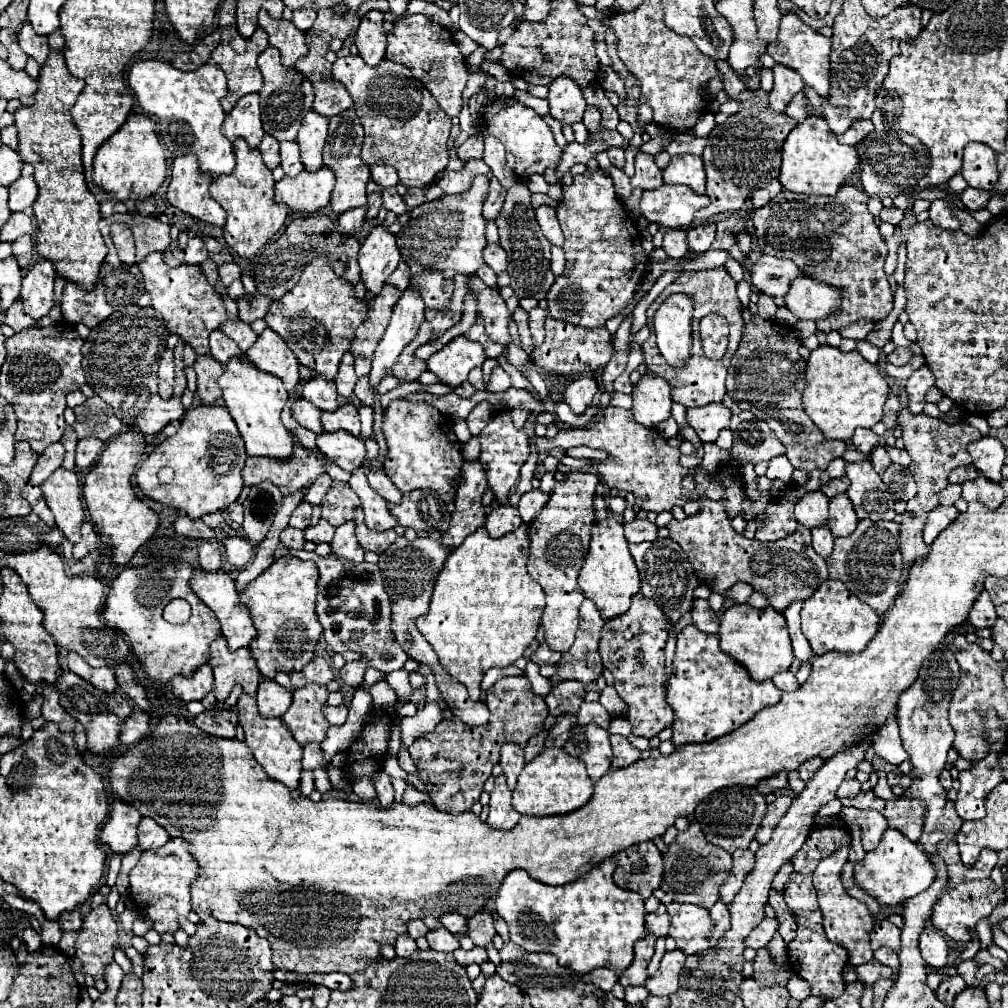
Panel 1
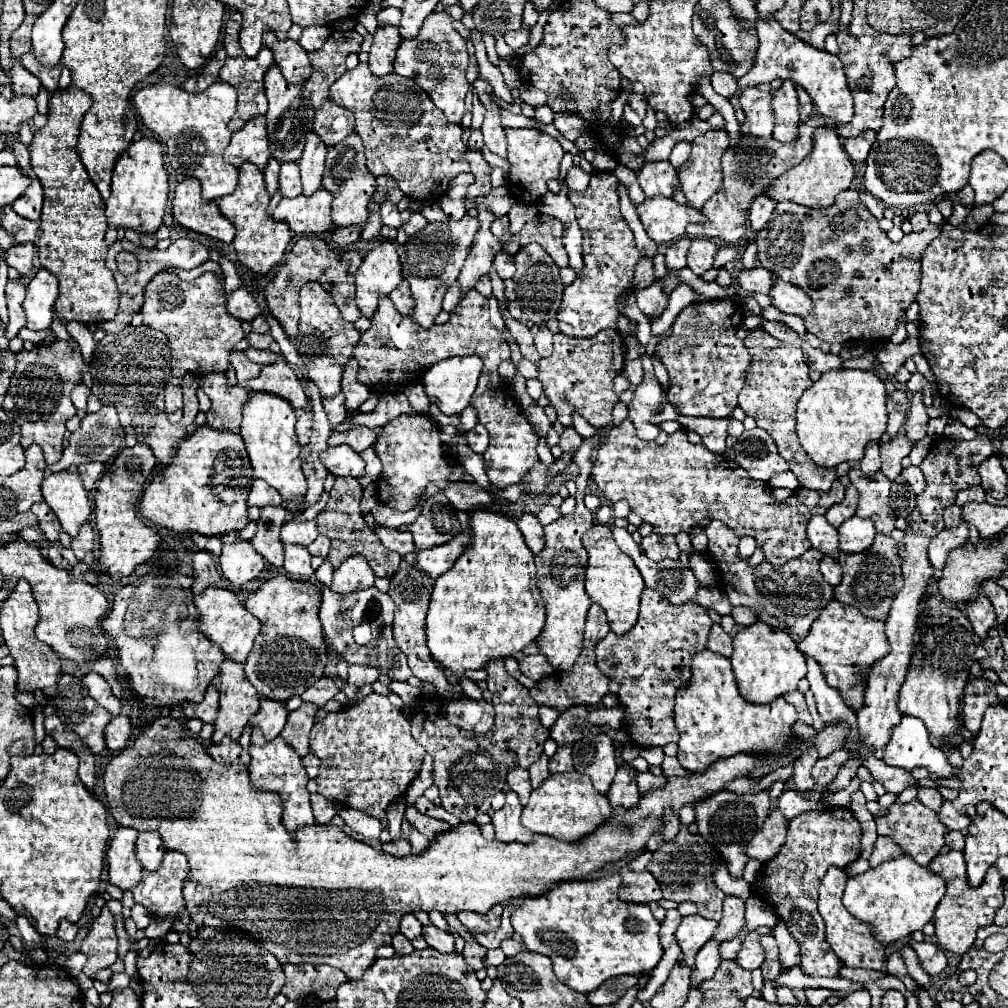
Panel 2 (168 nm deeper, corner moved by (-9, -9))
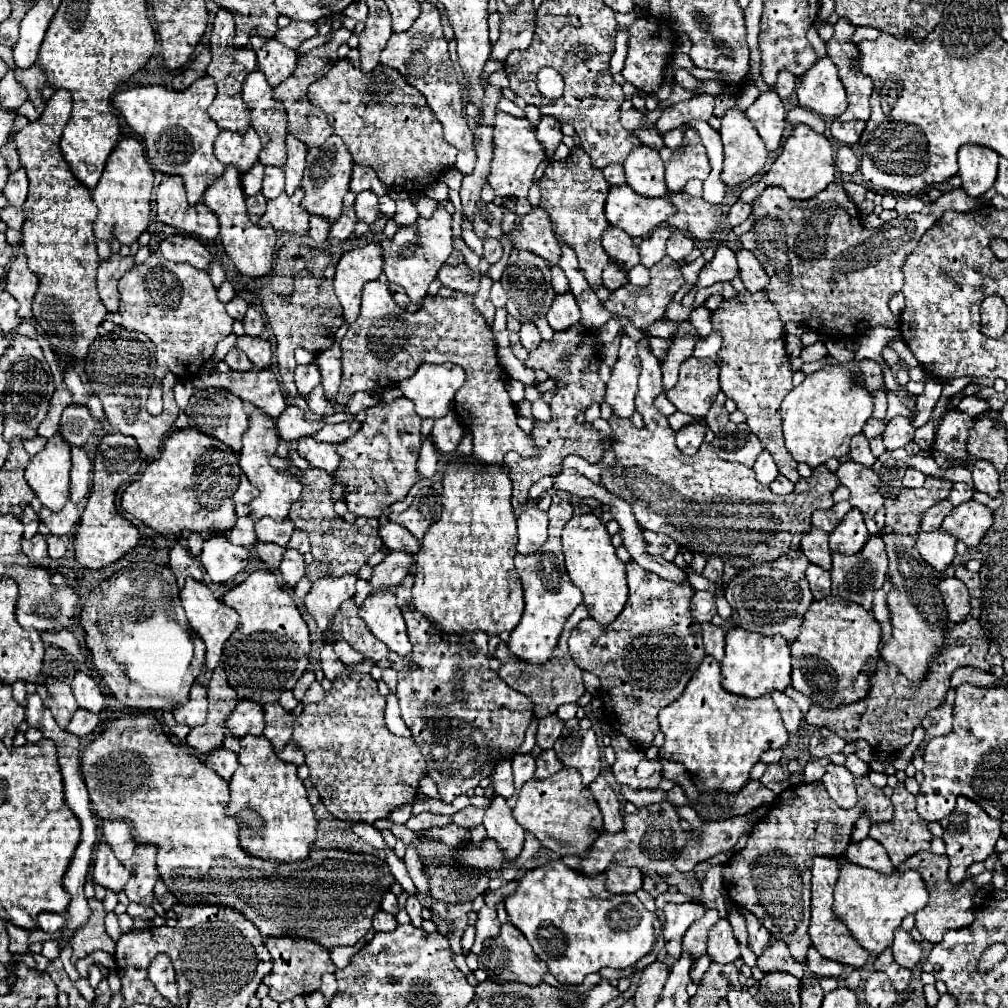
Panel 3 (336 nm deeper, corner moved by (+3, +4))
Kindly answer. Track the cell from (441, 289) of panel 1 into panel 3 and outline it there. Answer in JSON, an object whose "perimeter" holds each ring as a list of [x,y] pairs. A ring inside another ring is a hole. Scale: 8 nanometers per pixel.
{"perimeter":[[[465,263],[461,265],[443,265],[437,273],[437,279],[441,279],[443,285],[451,287],[453,291],[461,291],[465,295],[475,295],[477,289],[479,289],[479,279],[481,279],[481,273],[479,271],[473,271],[469,269]]]}

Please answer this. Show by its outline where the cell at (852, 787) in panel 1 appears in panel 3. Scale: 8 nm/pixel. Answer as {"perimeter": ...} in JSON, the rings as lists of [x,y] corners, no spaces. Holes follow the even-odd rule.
{"perimeter":[[[809,757],[809,761],[805,763],[805,781],[813,783],[813,781],[821,781],[821,777],[825,775],[825,767],[831,761],[827,757]]]}

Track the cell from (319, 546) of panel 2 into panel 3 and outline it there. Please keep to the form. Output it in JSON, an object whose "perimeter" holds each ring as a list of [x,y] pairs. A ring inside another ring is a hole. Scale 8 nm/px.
{"perimeter":[[[295,531],[295,533],[291,535],[291,541],[289,541],[287,549],[295,549],[295,551],[299,551],[299,553],[303,553],[303,555],[309,553],[309,549],[311,549],[309,537],[307,537],[305,533],[301,533],[301,531]]]}

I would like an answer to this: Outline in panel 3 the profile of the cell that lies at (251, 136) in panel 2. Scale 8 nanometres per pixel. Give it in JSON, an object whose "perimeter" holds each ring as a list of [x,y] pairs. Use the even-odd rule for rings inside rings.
{"perimeter":[[[253,129],[247,133],[221,131],[215,141],[215,155],[223,165],[233,165],[243,175],[257,163],[261,151],[261,141]]]}

